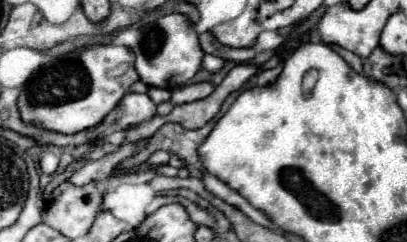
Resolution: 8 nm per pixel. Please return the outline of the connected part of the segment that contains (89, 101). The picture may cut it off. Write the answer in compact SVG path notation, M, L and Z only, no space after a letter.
M96 44L44 64L22 88L18 108L24 122L38 122L46 130L74 134L92 128L122 100L138 80L134 52L118 44Z

